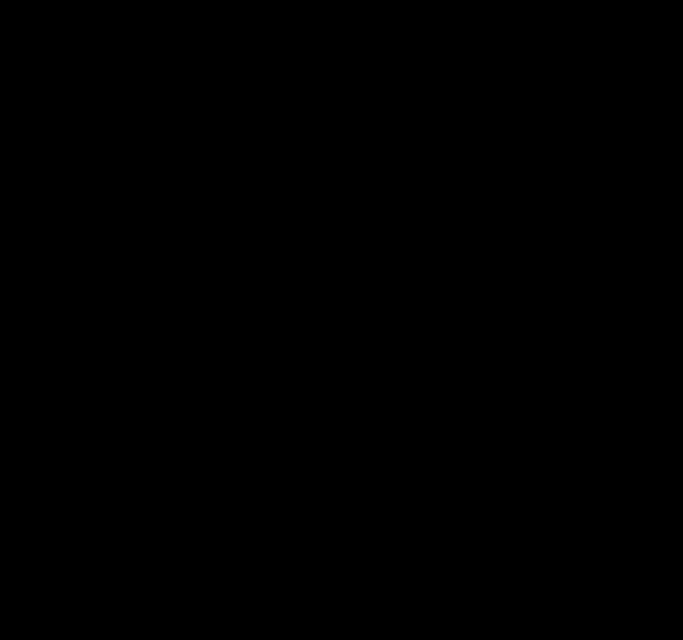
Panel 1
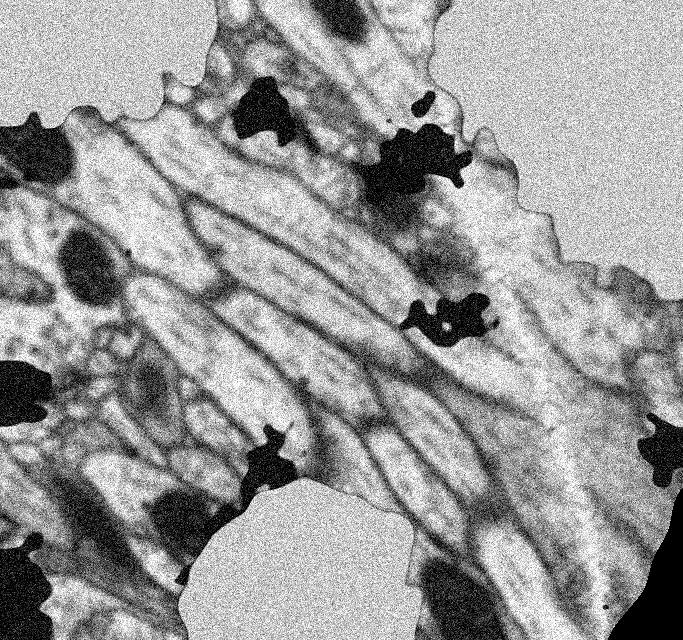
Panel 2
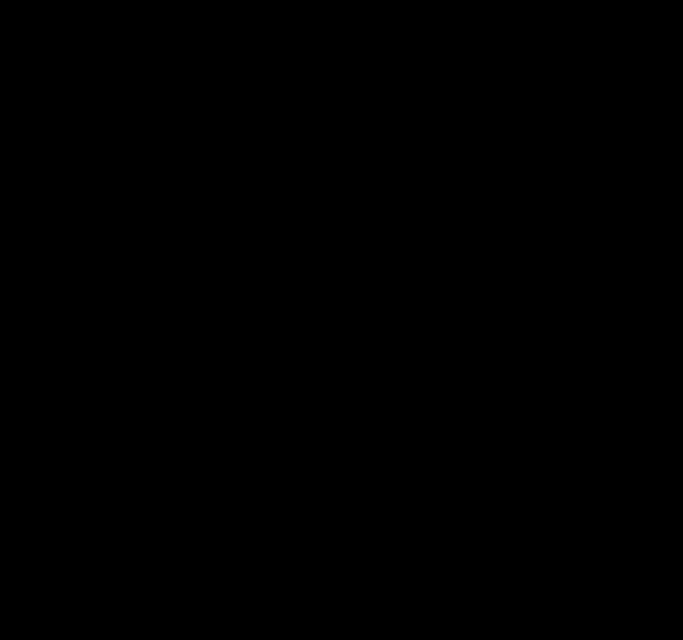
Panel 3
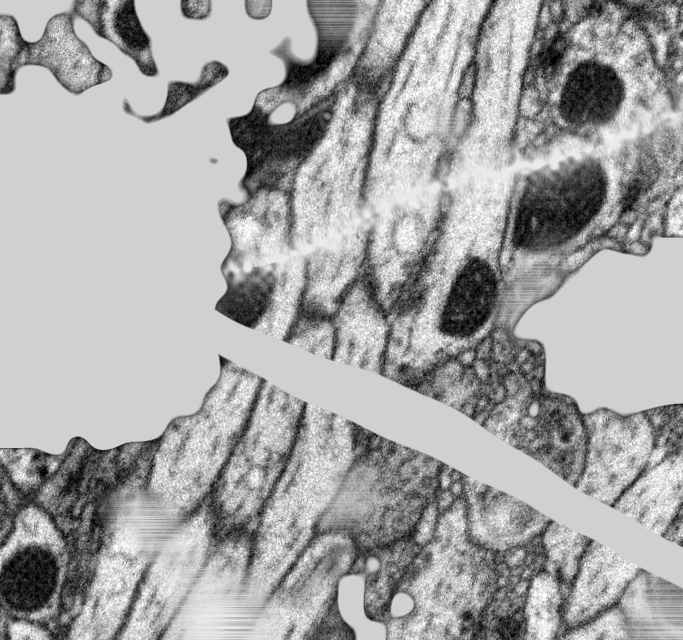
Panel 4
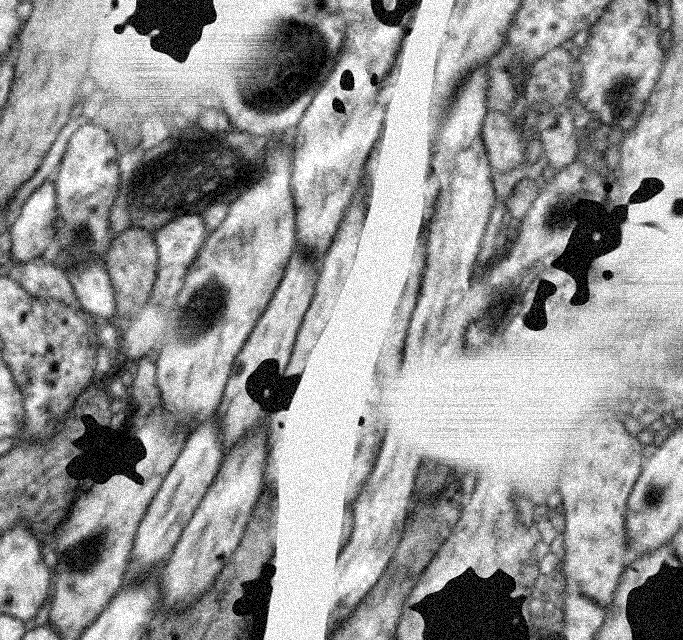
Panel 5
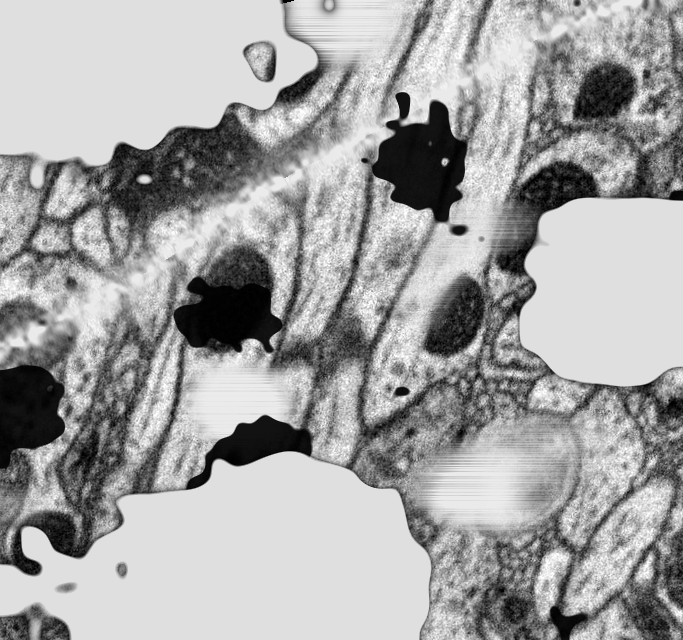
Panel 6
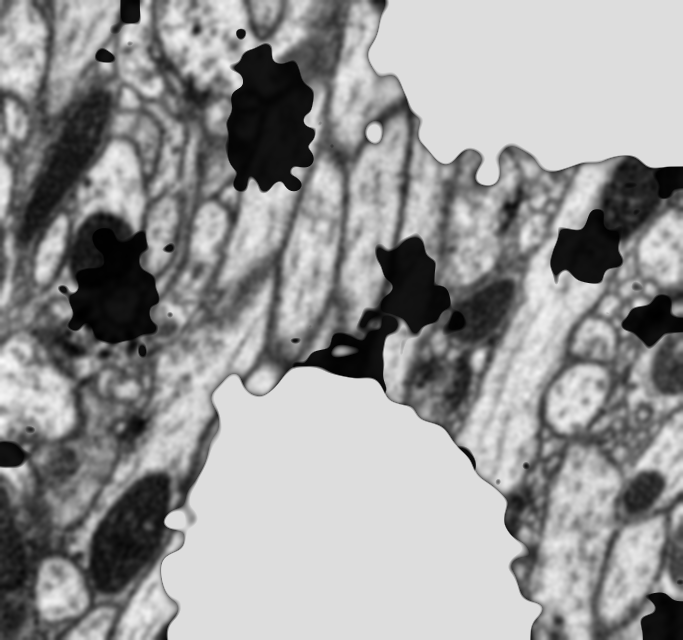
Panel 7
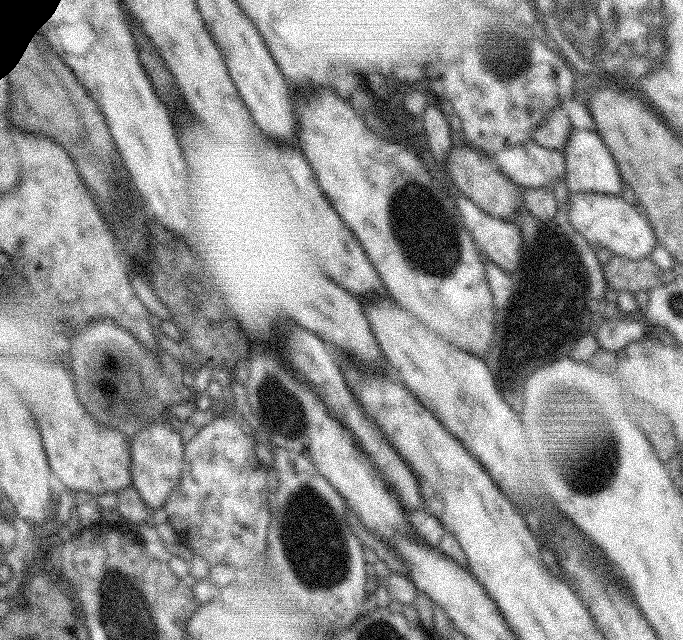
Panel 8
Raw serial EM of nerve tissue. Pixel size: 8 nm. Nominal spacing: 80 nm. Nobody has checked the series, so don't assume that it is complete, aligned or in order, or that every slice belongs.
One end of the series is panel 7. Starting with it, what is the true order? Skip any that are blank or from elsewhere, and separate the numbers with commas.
7, 2, 5, 8, 4, 6

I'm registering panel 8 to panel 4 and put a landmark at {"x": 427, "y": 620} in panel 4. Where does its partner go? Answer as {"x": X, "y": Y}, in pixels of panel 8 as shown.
{"x": 55, "y": 229}

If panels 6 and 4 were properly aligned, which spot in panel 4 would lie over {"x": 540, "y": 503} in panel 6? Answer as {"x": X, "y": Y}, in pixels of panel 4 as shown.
{"x": 530, "y": 521}

